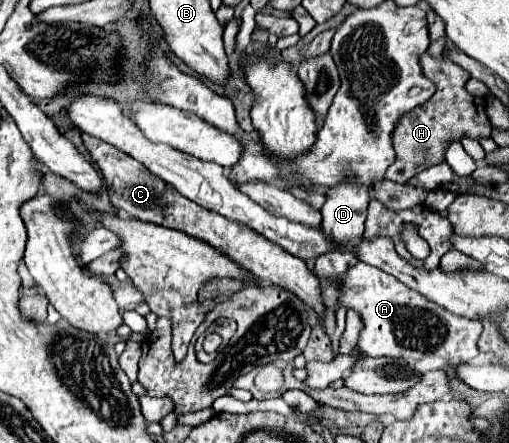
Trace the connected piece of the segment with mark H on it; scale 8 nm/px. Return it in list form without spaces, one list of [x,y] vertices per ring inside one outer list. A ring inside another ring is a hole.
[[[429,53],[421,55],[421,69],[423,75],[435,83],[435,93],[427,103],[411,109],[395,125],[393,147],[397,157],[385,175],[385,179],[391,179],[395,183],[405,183],[425,167],[443,163],[443,153],[447,149],[447,143],[451,141],[461,141],[463,137],[477,141],[491,137],[491,123],[485,113],[485,101],[483,99],[477,101],[465,91],[465,83],[469,79],[467,71],[463,71],[447,57],[433,59]]]

